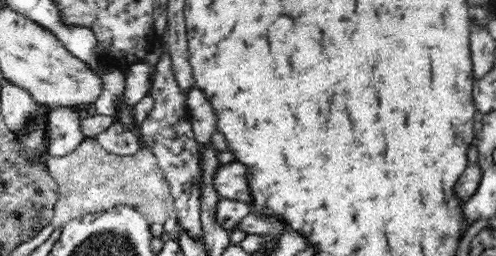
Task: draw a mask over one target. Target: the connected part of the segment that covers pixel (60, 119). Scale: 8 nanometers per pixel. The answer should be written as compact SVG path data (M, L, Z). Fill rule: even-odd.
M48 107L45 116L47 133L47 150L49 157L62 157L84 141L84 134L80 132L80 114L71 107Z

